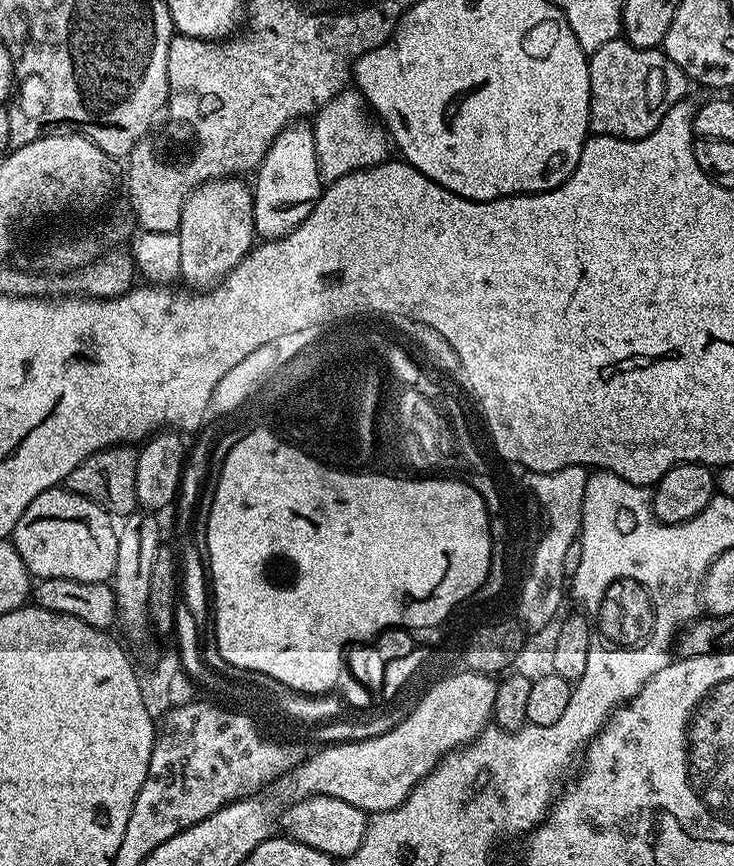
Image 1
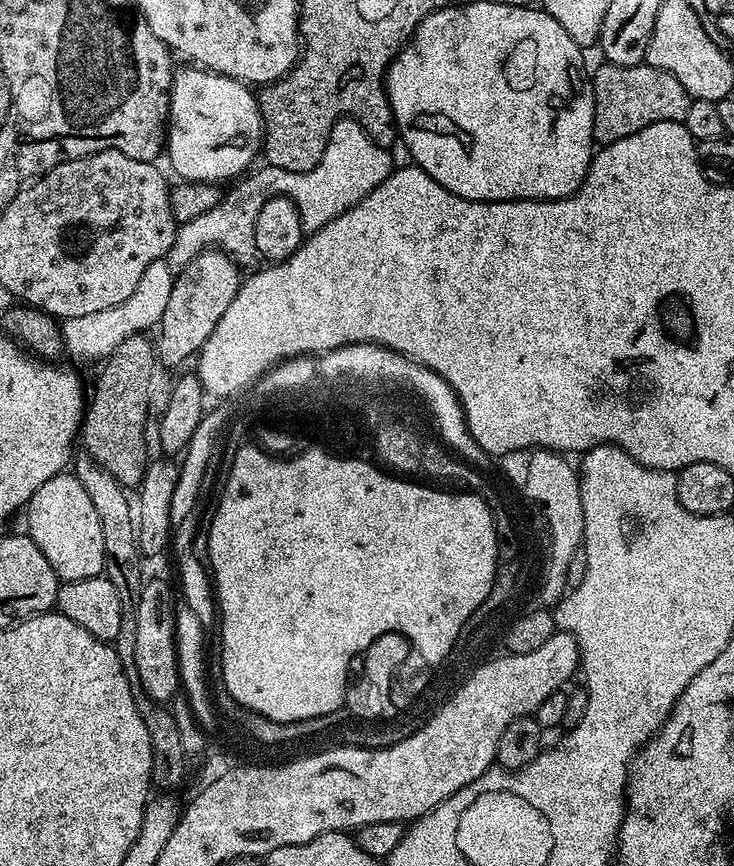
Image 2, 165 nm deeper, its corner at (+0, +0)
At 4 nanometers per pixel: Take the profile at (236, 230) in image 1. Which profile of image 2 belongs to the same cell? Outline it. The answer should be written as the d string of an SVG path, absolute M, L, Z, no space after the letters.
M207 248L176 276L174 290L170 290L168 305L158 325L160 337L154 340L155 355L161 365L176 368L183 360L191 361L199 353L222 314L226 314L226 306L230 306L238 294L242 283L239 267L241 265L228 253L219 248Z

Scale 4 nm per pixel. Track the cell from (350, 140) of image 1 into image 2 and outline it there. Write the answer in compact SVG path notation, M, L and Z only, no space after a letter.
M341 118L334 122L334 126L330 130L330 138L326 142L326 150L322 150L322 158L318 162L318 166L314 166L314 170L291 172L282 170L273 164L263 167L249 171L243 179L233 183L229 187L233 188L229 192L225 191L221 195L220 201L210 210L206 210L206 214L198 214L198 218L177 227L174 246L170 246L166 257L173 273L183 272L184 268L190 266L190 262L194 262L194 258L198 258L198 254L205 252L207 248L219 248L221 252L228 253L229 256L240 262L253 259L256 256L254 226L258 226L258 214L262 214L262 206L276 196L285 196L294 202L294 206L302 218L305 233L311 234L317 232L322 226L326 226L334 218L338 218L346 210L350 210L358 202L362 202L362 198L366 198L366 194L370 194L370 190L377 188L394 170L391 151L375 144L361 124L351 118Z

